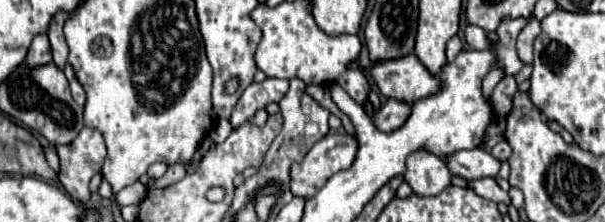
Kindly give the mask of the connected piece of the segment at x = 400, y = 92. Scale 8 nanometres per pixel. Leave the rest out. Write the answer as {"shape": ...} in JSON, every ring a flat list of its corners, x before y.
{"shape":[[415,54,399,58,399,62,373,64,371,76,385,98,395,98,405,104,413,104,441,90,441,80,433,76]]}

